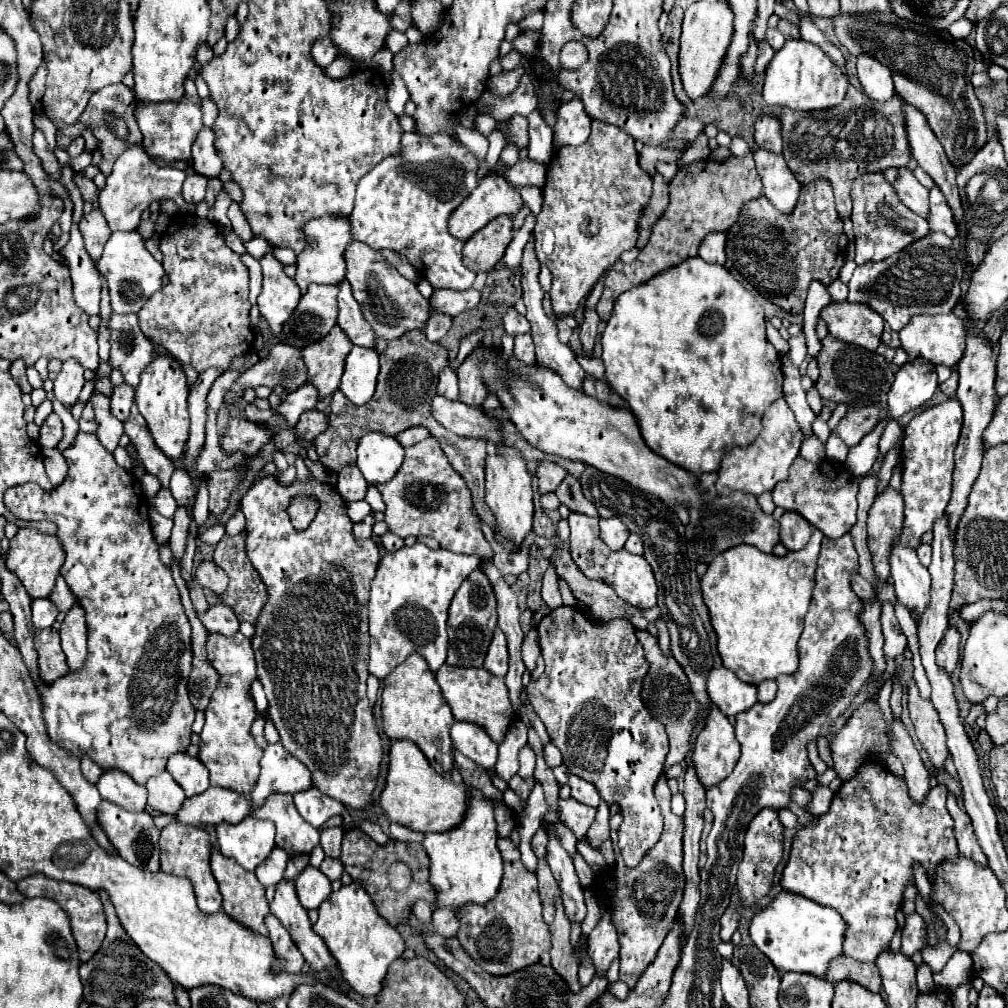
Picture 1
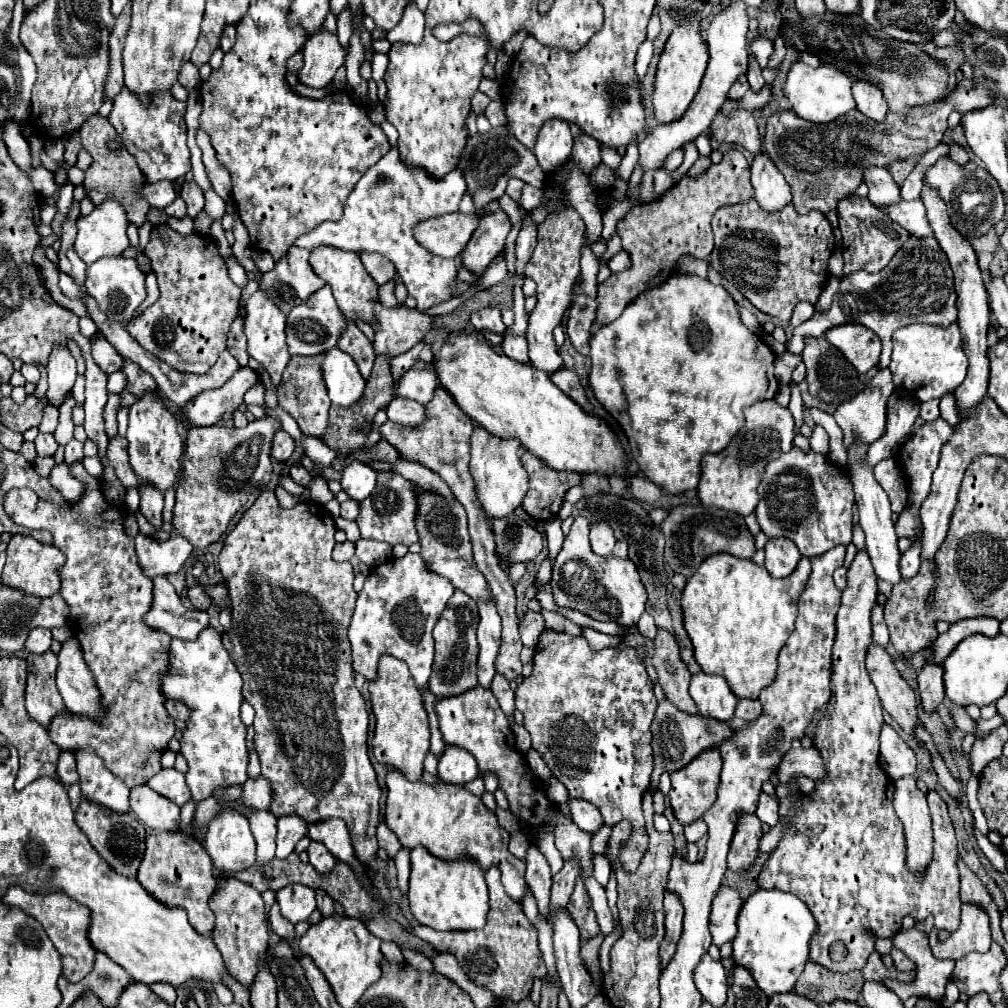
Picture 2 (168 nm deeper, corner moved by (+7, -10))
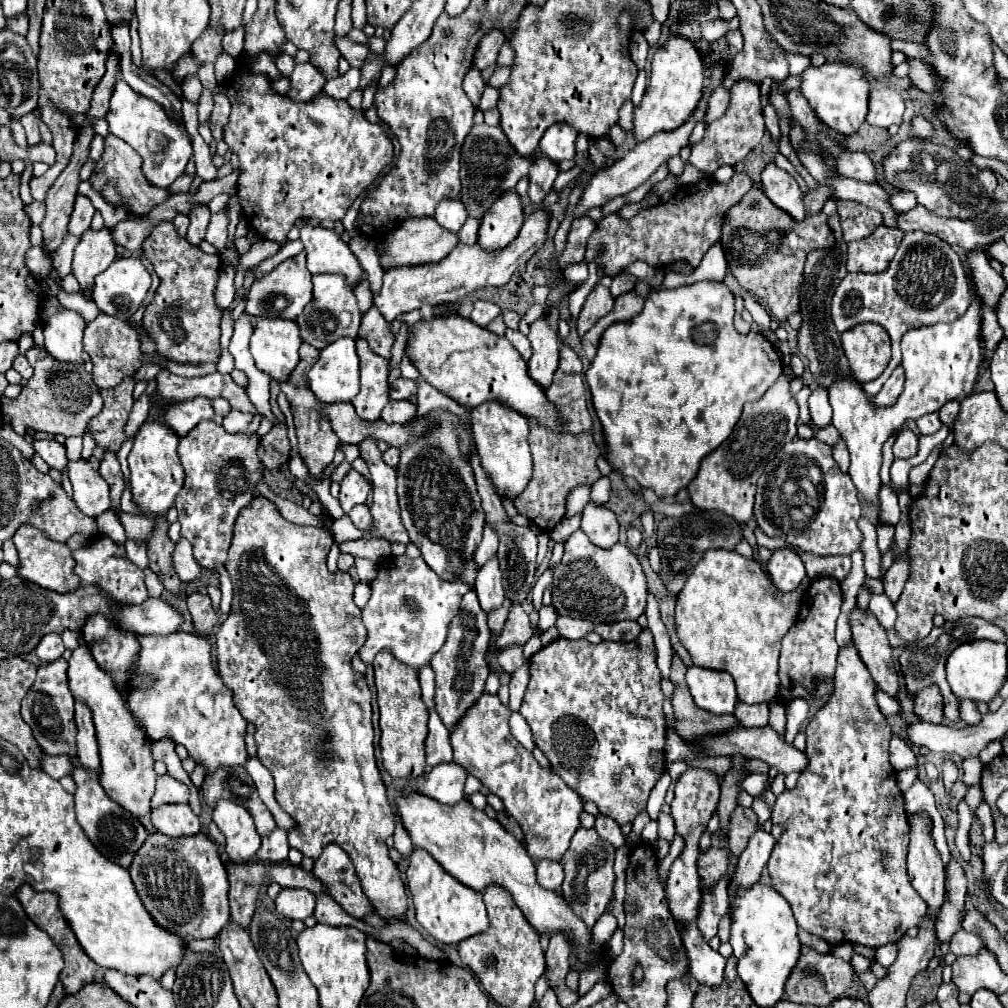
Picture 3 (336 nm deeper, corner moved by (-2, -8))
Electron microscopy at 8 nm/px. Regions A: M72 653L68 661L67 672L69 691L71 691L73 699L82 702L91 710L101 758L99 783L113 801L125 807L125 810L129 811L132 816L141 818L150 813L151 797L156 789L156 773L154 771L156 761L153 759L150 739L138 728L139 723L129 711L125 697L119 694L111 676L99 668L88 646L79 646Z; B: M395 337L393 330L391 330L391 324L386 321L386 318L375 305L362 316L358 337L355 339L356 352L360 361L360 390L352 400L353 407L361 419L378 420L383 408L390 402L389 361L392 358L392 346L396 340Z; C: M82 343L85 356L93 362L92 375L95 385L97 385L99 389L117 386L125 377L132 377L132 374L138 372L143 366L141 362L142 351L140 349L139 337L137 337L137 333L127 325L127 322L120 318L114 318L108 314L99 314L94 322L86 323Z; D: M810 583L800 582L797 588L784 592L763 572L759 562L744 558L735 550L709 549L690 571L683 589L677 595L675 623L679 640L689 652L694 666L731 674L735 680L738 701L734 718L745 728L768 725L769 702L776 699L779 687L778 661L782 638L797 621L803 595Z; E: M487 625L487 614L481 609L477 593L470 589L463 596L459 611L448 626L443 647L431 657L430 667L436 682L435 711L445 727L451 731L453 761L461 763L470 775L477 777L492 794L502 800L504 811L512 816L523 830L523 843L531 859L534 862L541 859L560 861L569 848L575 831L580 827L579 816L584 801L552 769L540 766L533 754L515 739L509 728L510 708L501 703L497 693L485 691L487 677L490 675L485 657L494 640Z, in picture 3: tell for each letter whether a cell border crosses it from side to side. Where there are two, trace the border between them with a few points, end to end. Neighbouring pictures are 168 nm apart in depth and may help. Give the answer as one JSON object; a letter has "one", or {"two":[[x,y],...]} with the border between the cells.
{"A":"one","B":{"two":[[358,337],[362,337],[375,353],[388,361]]},"C":"one","D":{"two":[[738,701],[753,703],[767,703]]},"E":{"two":[[484,690],[467,709],[451,729]]}}

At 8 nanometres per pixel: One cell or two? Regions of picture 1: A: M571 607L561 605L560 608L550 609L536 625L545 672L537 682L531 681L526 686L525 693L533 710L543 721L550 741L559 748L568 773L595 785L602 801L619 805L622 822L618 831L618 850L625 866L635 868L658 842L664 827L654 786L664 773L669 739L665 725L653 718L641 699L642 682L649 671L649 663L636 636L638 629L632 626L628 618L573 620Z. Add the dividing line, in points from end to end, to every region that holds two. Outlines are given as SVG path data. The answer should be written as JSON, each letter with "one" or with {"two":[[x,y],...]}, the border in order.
{"A":"one"}

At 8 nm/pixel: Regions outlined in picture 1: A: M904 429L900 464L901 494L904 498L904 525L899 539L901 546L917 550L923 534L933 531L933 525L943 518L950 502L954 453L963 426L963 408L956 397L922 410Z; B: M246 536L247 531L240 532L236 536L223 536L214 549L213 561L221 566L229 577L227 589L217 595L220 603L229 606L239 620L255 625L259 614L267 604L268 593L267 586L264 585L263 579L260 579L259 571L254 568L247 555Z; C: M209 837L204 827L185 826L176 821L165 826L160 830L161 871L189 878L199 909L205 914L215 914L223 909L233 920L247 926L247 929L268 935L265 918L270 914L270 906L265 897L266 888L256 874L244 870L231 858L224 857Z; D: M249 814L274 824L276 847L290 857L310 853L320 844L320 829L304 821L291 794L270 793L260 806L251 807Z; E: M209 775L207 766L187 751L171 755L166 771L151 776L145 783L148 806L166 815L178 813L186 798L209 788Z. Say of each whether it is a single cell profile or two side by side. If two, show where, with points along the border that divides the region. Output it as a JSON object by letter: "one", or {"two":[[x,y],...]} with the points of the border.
{"A":"one","B":"one","C":{"two":[[214,845],[209,855],[209,865],[221,894],[222,908]]},"D":"one","E":{"two":[[165,771],[183,790],[186,797]]}}

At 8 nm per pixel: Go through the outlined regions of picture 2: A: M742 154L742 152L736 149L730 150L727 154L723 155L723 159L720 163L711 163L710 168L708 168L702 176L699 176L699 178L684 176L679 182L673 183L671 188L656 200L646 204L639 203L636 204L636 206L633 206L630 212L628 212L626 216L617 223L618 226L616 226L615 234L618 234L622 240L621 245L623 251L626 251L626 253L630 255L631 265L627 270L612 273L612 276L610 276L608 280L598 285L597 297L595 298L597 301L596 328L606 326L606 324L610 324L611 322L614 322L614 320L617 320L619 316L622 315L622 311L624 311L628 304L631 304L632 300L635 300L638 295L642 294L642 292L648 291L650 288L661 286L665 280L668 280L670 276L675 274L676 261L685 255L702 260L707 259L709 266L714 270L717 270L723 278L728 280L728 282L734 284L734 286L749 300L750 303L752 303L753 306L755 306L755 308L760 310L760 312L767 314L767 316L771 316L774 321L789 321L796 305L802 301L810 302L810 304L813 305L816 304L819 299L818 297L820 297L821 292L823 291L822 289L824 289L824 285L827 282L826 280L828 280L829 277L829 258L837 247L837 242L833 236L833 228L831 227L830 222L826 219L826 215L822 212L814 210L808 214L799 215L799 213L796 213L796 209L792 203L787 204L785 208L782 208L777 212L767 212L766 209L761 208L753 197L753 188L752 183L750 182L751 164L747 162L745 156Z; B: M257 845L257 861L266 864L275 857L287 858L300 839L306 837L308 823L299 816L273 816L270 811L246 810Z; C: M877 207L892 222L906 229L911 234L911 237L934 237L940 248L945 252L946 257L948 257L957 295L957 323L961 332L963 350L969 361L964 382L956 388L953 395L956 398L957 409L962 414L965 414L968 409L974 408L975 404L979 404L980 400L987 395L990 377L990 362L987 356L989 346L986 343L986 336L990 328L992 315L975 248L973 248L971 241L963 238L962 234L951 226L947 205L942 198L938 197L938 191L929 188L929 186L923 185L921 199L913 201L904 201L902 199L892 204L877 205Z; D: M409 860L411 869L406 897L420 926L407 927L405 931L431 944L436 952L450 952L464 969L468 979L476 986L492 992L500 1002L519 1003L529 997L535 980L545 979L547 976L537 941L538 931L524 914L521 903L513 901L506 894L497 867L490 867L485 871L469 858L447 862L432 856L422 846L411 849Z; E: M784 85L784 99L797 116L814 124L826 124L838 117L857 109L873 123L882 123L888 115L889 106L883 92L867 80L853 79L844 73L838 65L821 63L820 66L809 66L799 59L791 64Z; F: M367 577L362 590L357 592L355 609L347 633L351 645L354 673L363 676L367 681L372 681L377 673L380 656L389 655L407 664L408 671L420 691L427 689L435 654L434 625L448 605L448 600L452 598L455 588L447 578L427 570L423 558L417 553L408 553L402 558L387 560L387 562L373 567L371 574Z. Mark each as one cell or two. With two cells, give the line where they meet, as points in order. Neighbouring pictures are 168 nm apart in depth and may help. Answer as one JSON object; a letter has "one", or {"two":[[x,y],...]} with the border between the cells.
{"A":{"two":[[752,197],[745,201],[724,205],[712,216],[710,227],[714,244],[708,259]]},"B":{"two":[[277,817],[274,838],[275,856]]},"C":{"two":[[921,199],[926,218],[933,236]]},"D":{"two":[[485,871],[488,910],[482,927],[438,931],[420,925]]},"E":{"two":[[853,79],[850,91],[855,108]]},"F":"one"}

